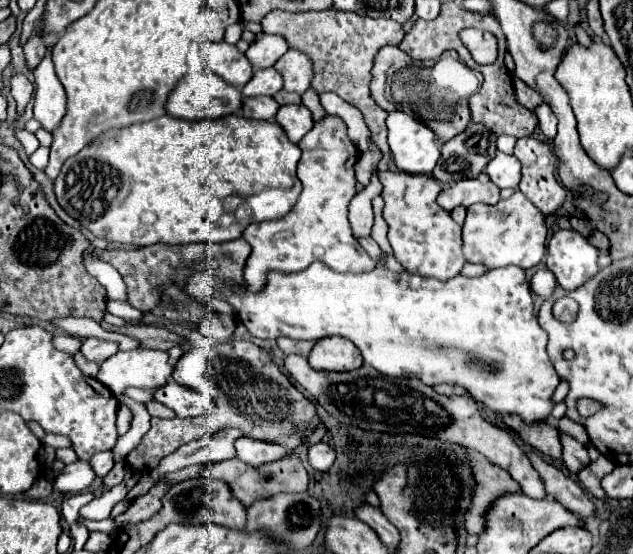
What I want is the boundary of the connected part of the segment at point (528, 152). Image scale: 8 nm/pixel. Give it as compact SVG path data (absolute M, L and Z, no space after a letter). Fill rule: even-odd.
M520 138L514 156L522 162L520 192L538 206L544 216L554 214L566 200L566 188L554 176L556 158L550 146L536 138Z

